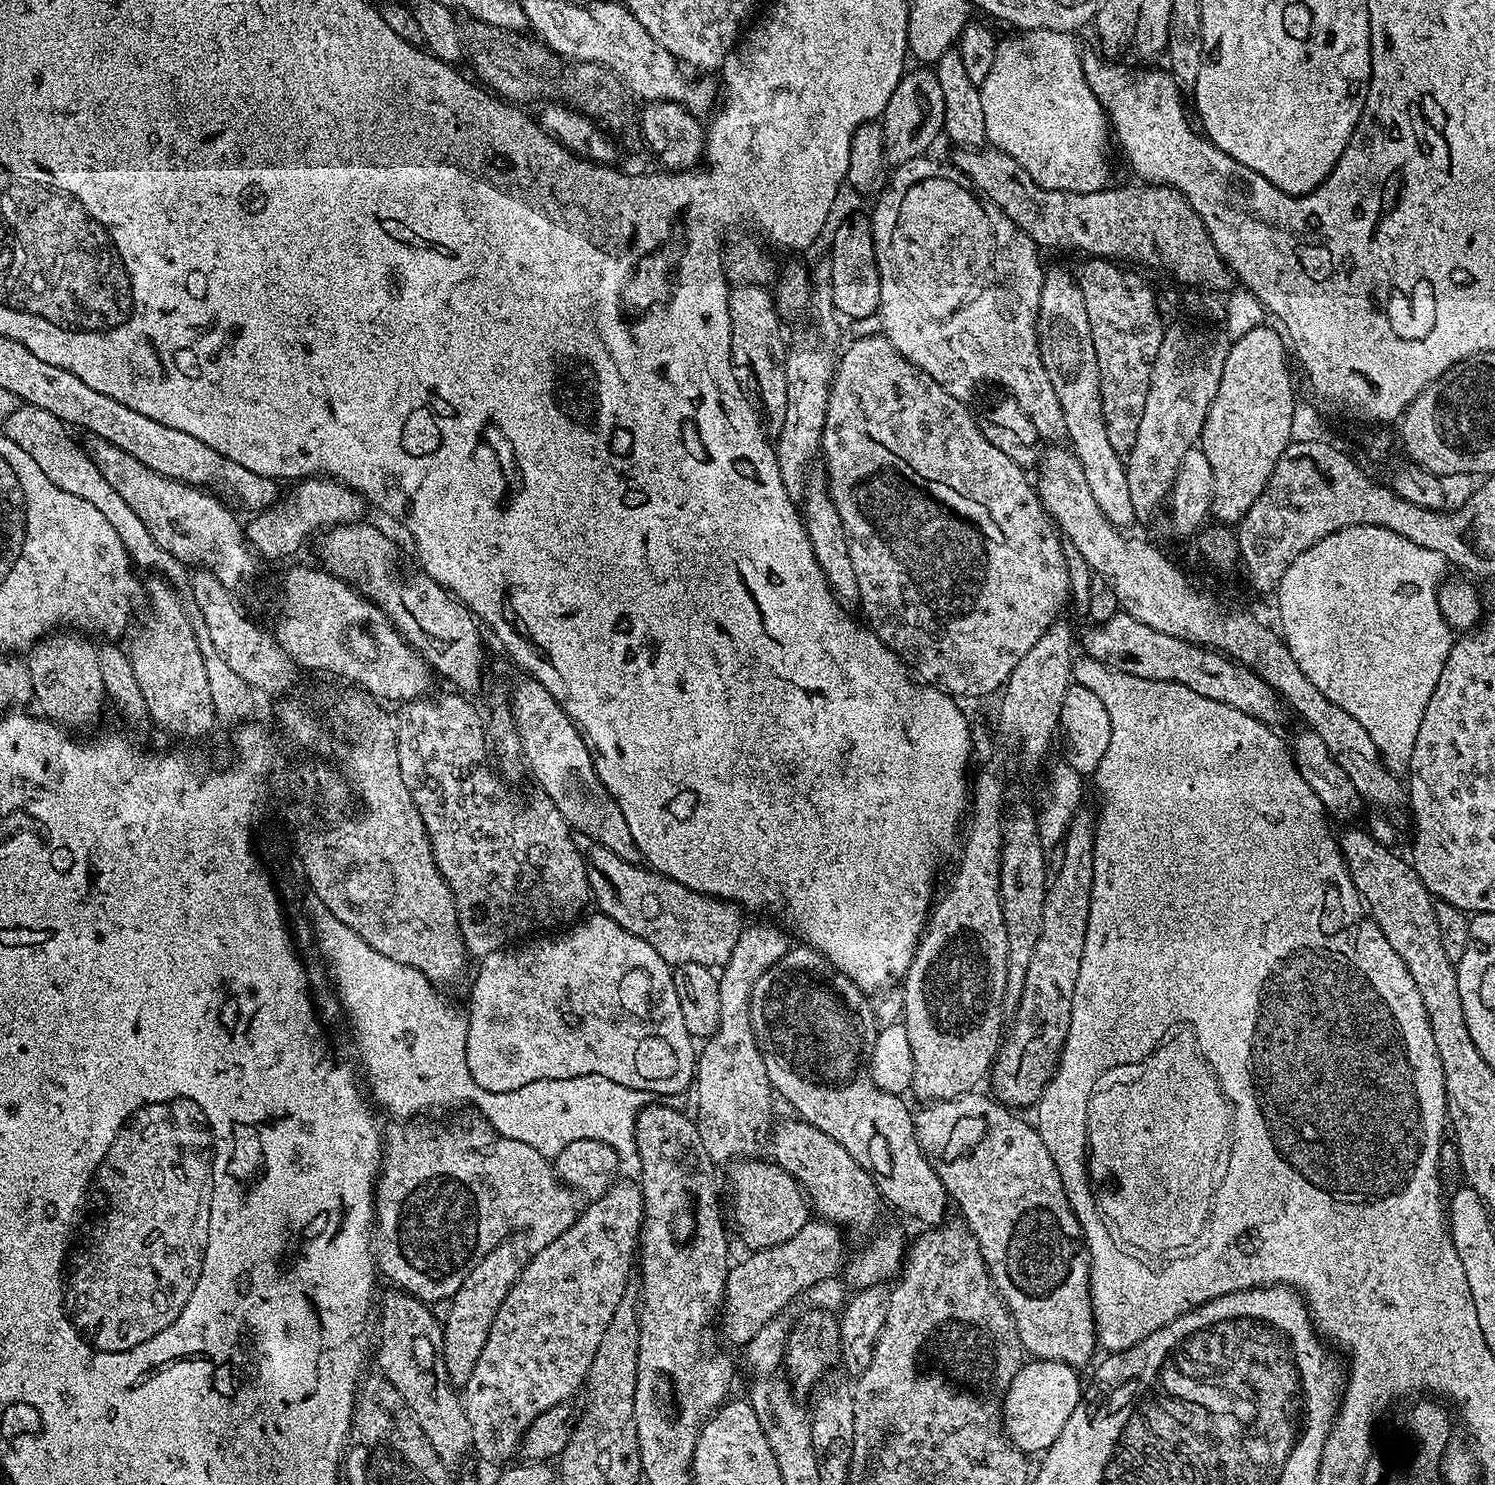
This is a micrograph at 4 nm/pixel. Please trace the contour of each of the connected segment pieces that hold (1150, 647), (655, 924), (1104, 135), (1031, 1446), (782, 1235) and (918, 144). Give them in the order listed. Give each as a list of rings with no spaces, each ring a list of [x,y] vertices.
[[[1118,614],[1105,624],[1092,626],[1088,637],[1084,640],[1084,648],[1100,663],[1097,665],[1107,666],[1117,672],[1134,674],[1138,678],[1181,684],[1194,690],[1194,694],[1202,694],[1202,698],[1214,698],[1214,702],[1229,704],[1232,708],[1242,710],[1242,714],[1250,714],[1256,720],[1272,722],[1272,719],[1279,714],[1280,706],[1282,707],[1282,700],[1278,693],[1247,664],[1238,664],[1232,657],[1225,656],[1219,650],[1206,648],[1203,644],[1191,644],[1182,638],[1170,638],[1170,634],[1162,634],[1162,630],[1150,630],[1146,622],[1138,622],[1138,618],[1127,614]]]
[[[592,842],[587,846],[589,848],[585,847],[582,855],[588,866],[590,896],[603,915],[630,930],[630,934],[642,938],[642,942],[650,942],[650,946],[654,946],[654,950],[658,950],[658,954],[662,954],[662,958],[670,965],[698,962],[698,966],[719,970],[726,962],[730,962],[730,954],[734,954],[734,946],[738,946],[738,938],[746,927],[746,920],[740,917],[740,905],[720,900],[717,896],[703,896],[674,882],[669,876],[661,876],[655,870],[618,858],[618,854],[601,844]]]
[[[1029,28],[1016,34],[1013,40],[1001,39],[996,45],[996,57],[994,67],[990,70],[989,77],[984,84],[979,85],[982,98],[982,114],[986,118],[987,143],[997,148],[999,152],[1005,152],[1034,182],[1038,182],[1040,188],[1049,188],[1059,192],[1099,192],[1109,183],[1108,180],[1108,136],[1110,140],[1110,121],[1103,106],[1098,102],[1094,90],[1086,82],[1086,74],[1082,70],[1082,48],[1076,45],[1077,37],[1071,32],[1055,32],[1054,30],[1042,30],[1041,28]]]
[[[1029,1359],[1014,1374],[1002,1405],[1002,1432],[1025,1454],[1043,1454],[1062,1434],[1062,1426],[1074,1414],[1082,1395],[1081,1373],[1075,1368],[1053,1360]]]
[[[737,1158],[731,1161],[727,1169],[728,1184],[732,1187],[732,1220],[736,1223],[741,1238],[752,1250],[787,1242],[810,1219],[810,1205],[800,1183],[789,1172],[782,1170],[780,1164],[765,1160]]]
[[[924,66],[905,71],[903,78],[898,82],[894,94],[890,94],[890,102],[886,102],[886,110],[882,117],[884,126],[884,158],[889,165],[908,166],[911,160],[916,160],[936,139],[941,139],[944,130],[944,103],[942,102],[942,86],[938,86],[935,71]]]

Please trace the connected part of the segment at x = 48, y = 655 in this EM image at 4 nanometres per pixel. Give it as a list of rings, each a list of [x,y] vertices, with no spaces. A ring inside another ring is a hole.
[[[56,630],[33,644],[26,656],[35,707],[40,707],[47,719],[69,730],[98,723],[106,705],[97,645],[87,639],[91,640],[80,630]]]

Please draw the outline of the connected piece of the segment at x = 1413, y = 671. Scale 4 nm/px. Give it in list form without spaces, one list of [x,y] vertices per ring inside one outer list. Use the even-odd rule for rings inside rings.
[[[1359,524],[1353,528],[1343,528],[1337,532],[1332,532],[1326,538],[1319,540],[1314,546],[1310,546],[1282,574],[1278,585],[1280,592],[1280,624],[1279,631],[1282,633],[1284,643],[1288,645],[1290,654],[1294,654],[1294,662],[1346,714],[1354,714],[1362,726],[1374,738],[1374,746],[1378,746],[1380,755],[1383,756],[1385,764],[1393,770],[1403,769],[1410,762],[1410,754],[1414,750],[1414,738],[1418,738],[1418,726],[1422,726],[1422,714],[1426,714],[1426,702],[1430,702],[1430,694],[1434,694],[1434,686],[1438,686],[1438,674],[1442,674],[1442,666],[1446,666],[1446,658],[1452,649],[1454,639],[1453,629],[1449,628],[1448,623],[1444,621],[1444,615],[1440,613],[1440,602],[1438,593],[1442,583],[1440,575],[1446,569],[1446,561],[1442,554],[1435,553],[1434,550],[1423,549],[1414,542],[1410,542],[1405,536],[1379,528],[1369,524]]]

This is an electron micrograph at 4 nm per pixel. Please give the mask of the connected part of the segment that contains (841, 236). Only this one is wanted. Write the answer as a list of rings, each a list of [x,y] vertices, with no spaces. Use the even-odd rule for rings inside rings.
[[[871,215],[848,216],[832,232],[832,253],[830,253],[830,272],[832,274],[832,293],[834,306],[841,317],[848,316],[849,321],[861,320],[877,315],[880,310],[880,271],[874,250],[874,230]]]

